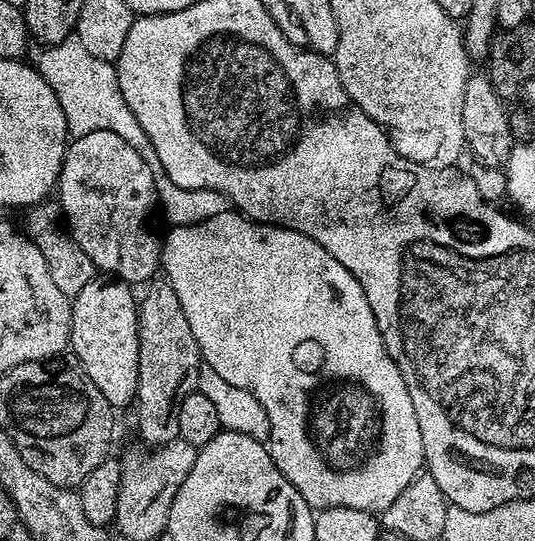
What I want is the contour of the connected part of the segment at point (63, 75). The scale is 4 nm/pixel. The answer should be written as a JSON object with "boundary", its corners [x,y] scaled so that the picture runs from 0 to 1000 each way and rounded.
{"boundary":[[[142,70],[80,87],[77,94],[71,111],[67,109],[67,124],[71,135],[82,144],[82,152],[90,152],[90,159],[97,159],[97,174],[105,174],[105,189],[112,189],[112,203],[120,207],[125,246],[133,253],[142,253],[172,248],[172,240],[209,240],[217,248],[224,248],[224,255],[232,255],[232,262],[239,262],[239,270],[247,270],[265,287],[269,299],[280,303],[280,312],[290,322],[301,320],[303,309],[292,292],[288,274],[280,268],[280,257],[269,248],[269,240],[254,226],[254,214],[239,203],[239,192],[232,189],[232,181],[224,174],[215,120],[202,111],[172,107],[172,100],[164,100],[164,92],[157,92],[157,85],[150,85],[150,78]]]}

